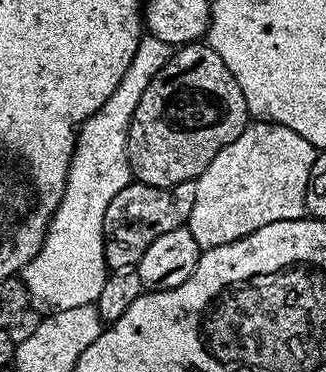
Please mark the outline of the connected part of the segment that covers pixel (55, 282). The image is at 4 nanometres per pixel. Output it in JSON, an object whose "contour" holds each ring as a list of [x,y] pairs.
{"contour":[[[141,36],[138,51],[134,51],[134,59],[130,59],[130,67],[126,67],[126,75],[106,103],[94,115],[90,115],[80,126],[76,134],[76,149],[72,152],[72,160],[68,162],[68,181],[64,185],[64,197],[52,213],[52,221],[44,232],[44,242],[40,250],[24,265],[22,280],[31,308],[41,315],[66,311],[70,307],[82,307],[95,303],[98,295],[102,295],[102,283],[106,283],[109,270],[104,264],[104,216],[106,207],[110,207],[110,199],[122,191],[122,187],[133,184],[132,168],[128,165],[128,128],[134,115],[134,107],[138,107],[138,99],[150,87],[150,79],[162,71],[174,52],[173,46],[162,43],[162,39]]]}

